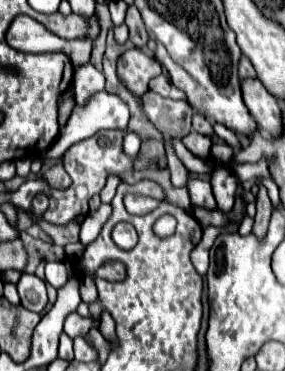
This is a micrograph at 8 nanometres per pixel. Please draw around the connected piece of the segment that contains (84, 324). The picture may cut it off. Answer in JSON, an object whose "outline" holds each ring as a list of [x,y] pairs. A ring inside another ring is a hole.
{"outline":[[[71,313],[71,315],[65,319],[65,329],[63,329],[63,331],[65,331],[71,339],[75,339],[75,337],[85,337],[87,331],[93,329],[93,327],[95,327],[93,319],[83,319],[83,317],[79,317],[77,313]]]}

